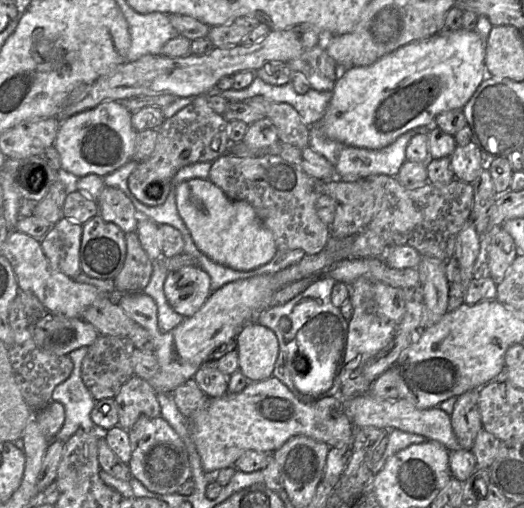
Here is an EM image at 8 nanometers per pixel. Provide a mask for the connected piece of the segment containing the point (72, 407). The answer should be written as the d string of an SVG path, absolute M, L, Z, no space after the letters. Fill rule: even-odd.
M80 347L68 354L73 362L73 371L52 393L52 401L61 403L65 409L62 428L50 441L65 442L78 430L93 432L96 427L91 419L96 400L85 386L81 377L81 365L88 347Z

